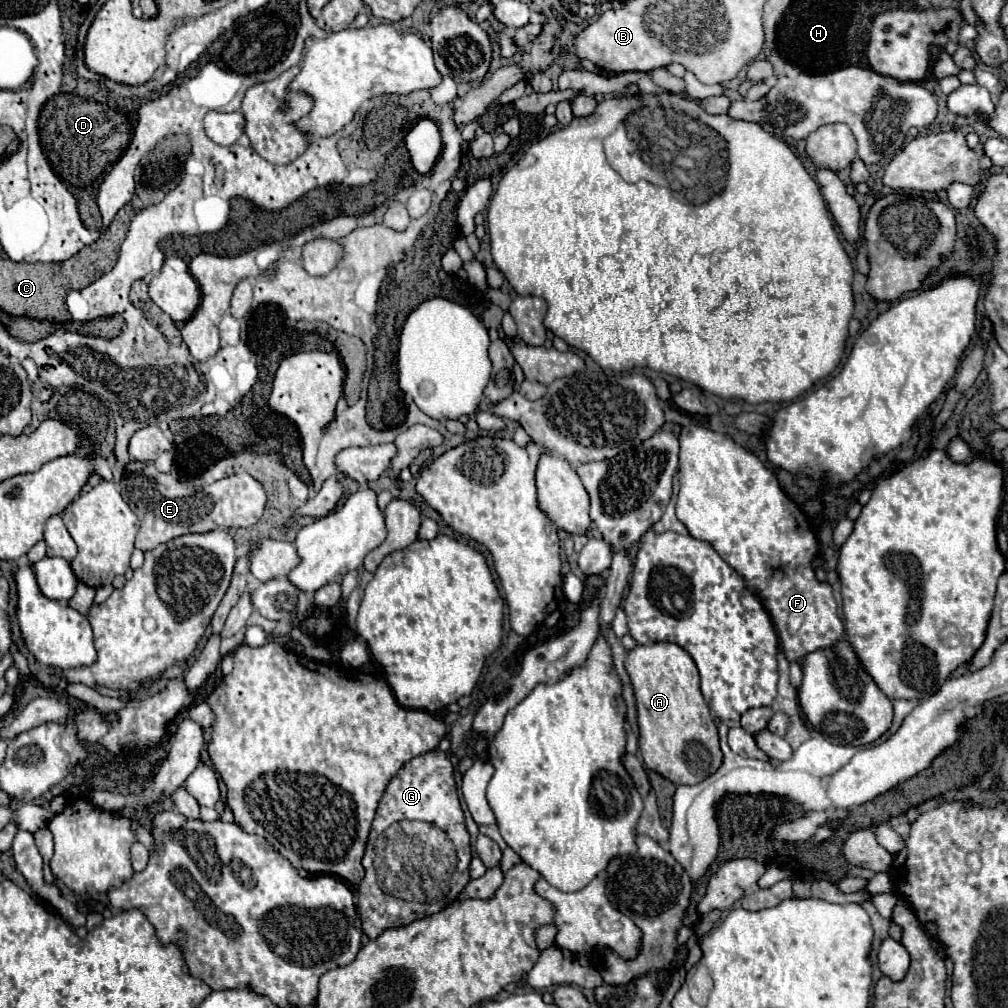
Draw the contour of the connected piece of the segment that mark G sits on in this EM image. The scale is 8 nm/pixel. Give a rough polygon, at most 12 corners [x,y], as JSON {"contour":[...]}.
{"contour":[[443,751],[389,783],[369,845],[403,819],[435,823],[471,861],[453,767]]}

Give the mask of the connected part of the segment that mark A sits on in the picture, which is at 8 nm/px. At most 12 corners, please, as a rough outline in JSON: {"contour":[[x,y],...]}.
{"contour":[[637,645],[639,751],[671,783],[721,763],[691,655]]}

